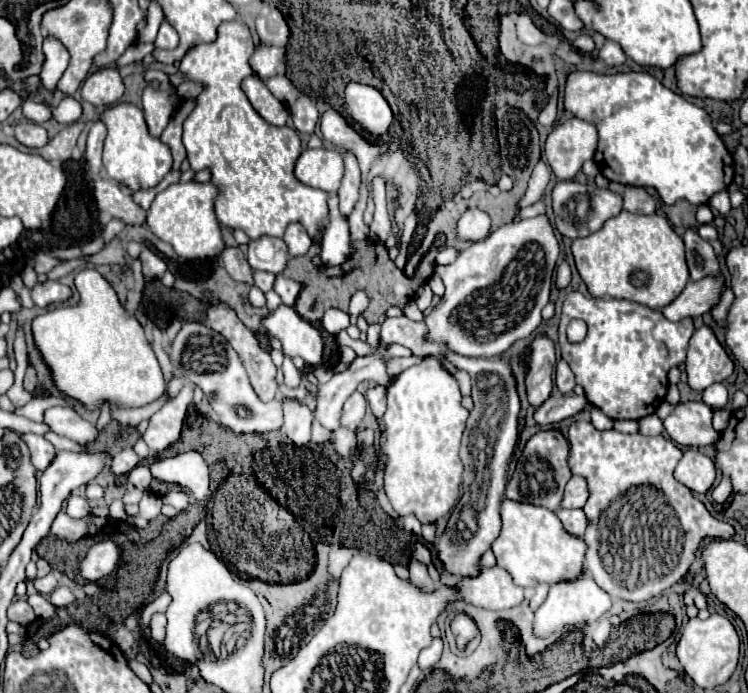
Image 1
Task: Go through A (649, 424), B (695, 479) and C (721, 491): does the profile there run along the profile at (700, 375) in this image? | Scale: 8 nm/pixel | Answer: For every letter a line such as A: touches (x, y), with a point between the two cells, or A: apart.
A: apart
B: apart
C: apart

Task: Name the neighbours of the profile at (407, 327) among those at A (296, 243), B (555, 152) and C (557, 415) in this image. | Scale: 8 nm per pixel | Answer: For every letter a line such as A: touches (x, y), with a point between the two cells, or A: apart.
A: apart
B: apart
C: apart

